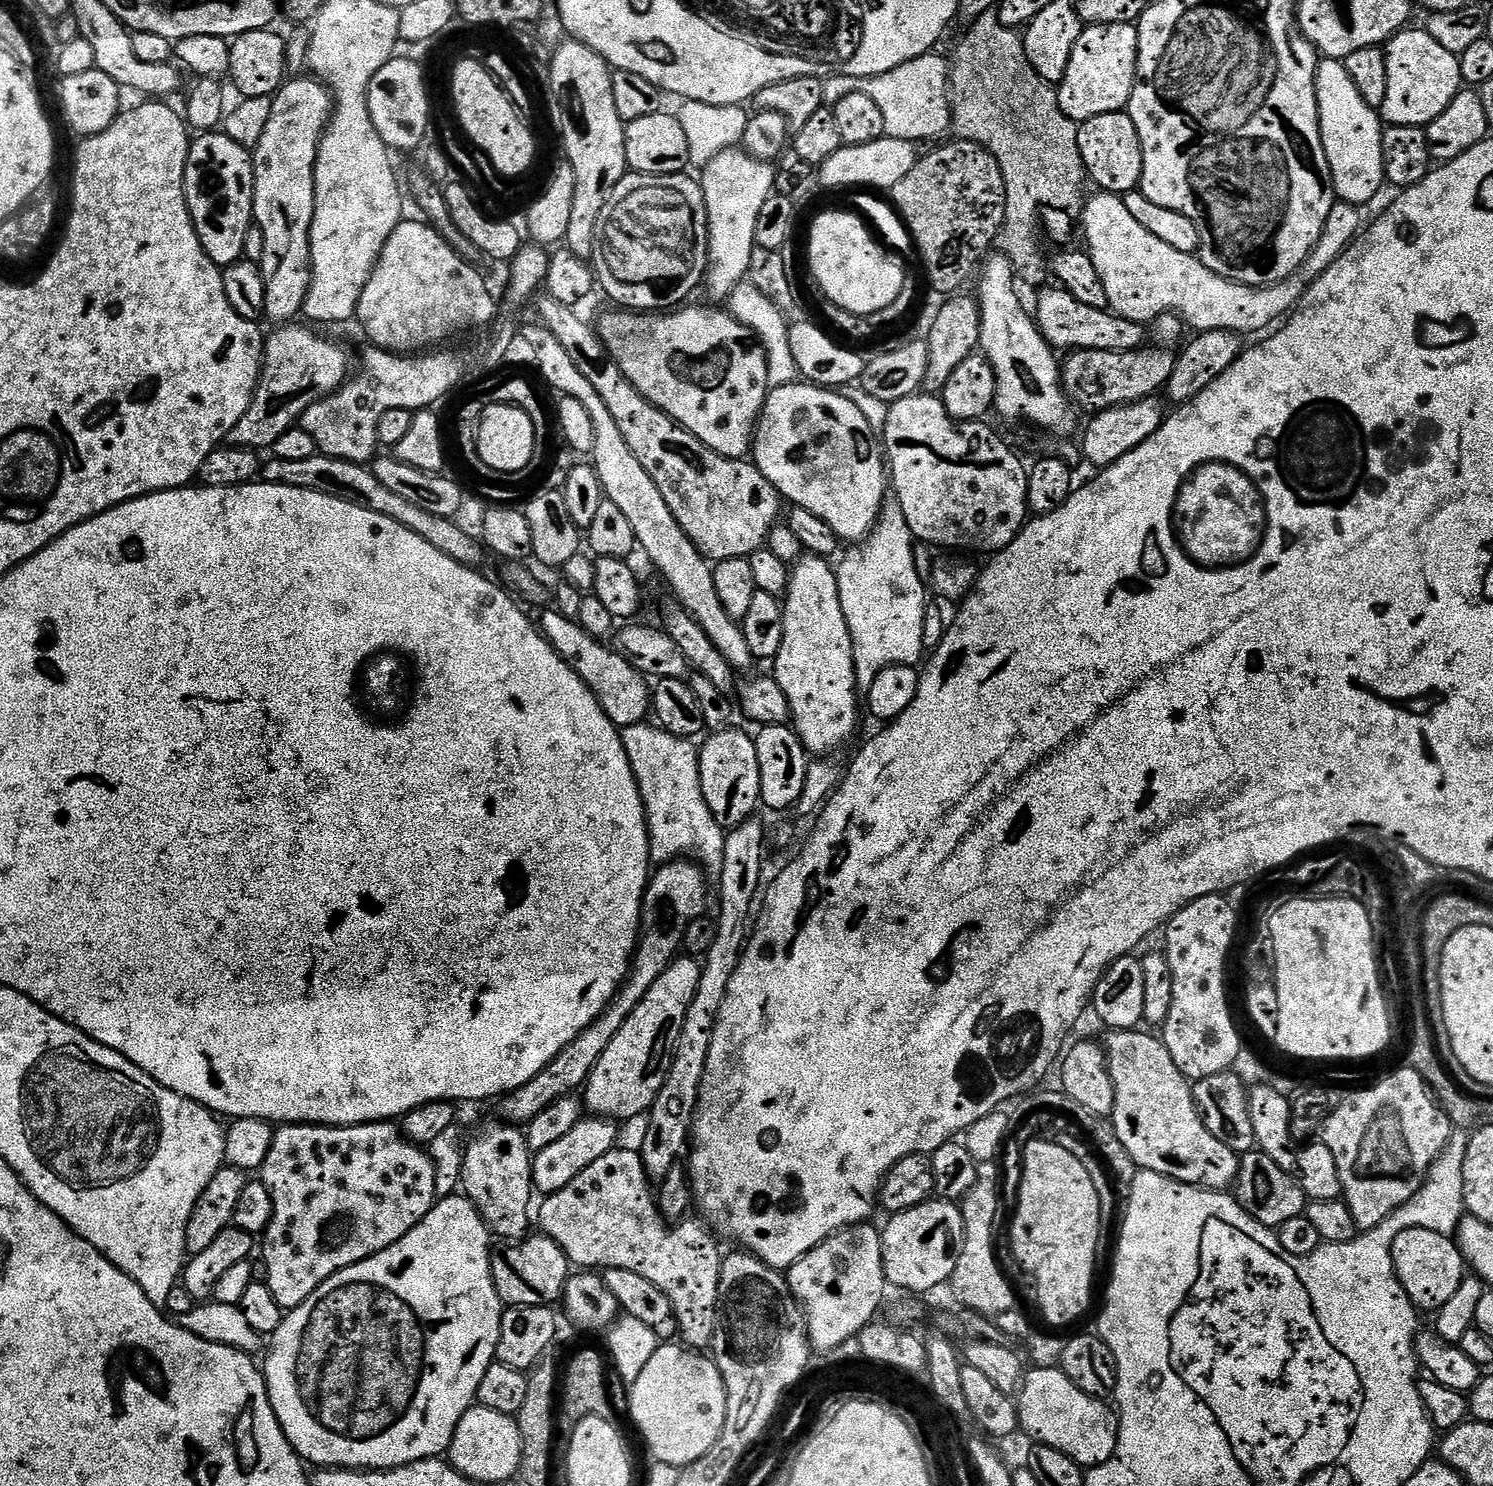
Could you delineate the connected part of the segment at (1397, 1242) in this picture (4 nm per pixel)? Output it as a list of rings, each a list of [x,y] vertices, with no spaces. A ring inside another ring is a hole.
[[[1431,1227],[1402,1230],[1402,1234],[1394,1238],[1392,1257],[1396,1277],[1398,1282],[1402,1282],[1404,1293],[1412,1299],[1417,1309],[1424,1311],[1425,1308],[1428,1314],[1446,1306],[1446,1302],[1458,1291],[1458,1286],[1466,1275],[1464,1255],[1455,1239],[1438,1234]]]

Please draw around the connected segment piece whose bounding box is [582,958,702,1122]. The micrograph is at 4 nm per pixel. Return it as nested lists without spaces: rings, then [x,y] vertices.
[[[677,958],[669,964],[667,970],[650,986],[646,998],[638,1002],[638,1006],[622,1022],[622,1030],[614,1034],[610,1046],[606,1046],[606,1054],[598,1058],[594,1070],[588,1076],[588,1082],[582,1089],[582,1103],[589,1113],[596,1118],[607,1118],[613,1122],[623,1122],[635,1115],[647,1113],[652,1107],[654,1098],[658,1098],[658,1090],[662,1090],[662,1082],[666,1082],[668,1071],[672,1065],[672,1053],[676,1040],[680,1036],[680,1027],[684,1024],[686,1010],[698,990],[698,982],[702,968],[692,960]]]

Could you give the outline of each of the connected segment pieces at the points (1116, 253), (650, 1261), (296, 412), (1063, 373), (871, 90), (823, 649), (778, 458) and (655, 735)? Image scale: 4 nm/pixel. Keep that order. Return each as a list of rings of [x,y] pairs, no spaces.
[[[1101,191],[1087,201],[1084,206],[1082,217],[1082,232],[1088,239],[1086,252],[1092,258],[1101,282],[1105,286],[1106,298],[1111,311],[1123,319],[1133,320],[1134,323],[1147,325],[1156,316],[1163,312],[1176,312],[1189,329],[1197,333],[1209,332],[1210,330],[1222,330],[1223,332],[1260,332],[1263,328],[1271,329],[1276,319],[1287,317],[1292,309],[1300,303],[1300,297],[1304,295],[1306,286],[1324,273],[1335,260],[1344,255],[1349,244],[1359,237],[1362,231],[1360,224],[1361,209],[1354,204],[1337,202],[1330,210],[1330,218],[1326,218],[1326,226],[1314,246],[1314,250],[1308,256],[1308,261],[1300,267],[1298,275],[1291,276],[1289,280],[1281,284],[1266,284],[1263,288],[1251,288],[1248,284],[1235,284],[1233,280],[1222,278],[1214,274],[1201,262],[1199,255],[1182,250],[1174,250],[1174,246],[1166,246],[1162,238],[1154,238],[1150,230],[1146,230],[1134,217],[1130,210],[1126,210],[1123,199],[1119,195]]]
[[[619,1146],[602,1154],[598,1162],[586,1166],[574,1182],[562,1186],[562,1190],[551,1193],[540,1208],[540,1228],[566,1254],[569,1265],[580,1270],[634,1270],[642,1274],[646,1282],[654,1282],[676,1311],[678,1336],[687,1347],[704,1350],[712,1343],[715,1334],[716,1303],[719,1301],[719,1276],[722,1251],[716,1243],[717,1237],[703,1223],[685,1218],[669,1227],[660,1216],[653,1181],[649,1180],[639,1152],[631,1152]]]
[[[296,322],[279,325],[272,330],[272,334],[270,332],[265,337],[260,380],[246,413],[238,418],[234,430],[230,430],[227,443],[231,447],[248,448],[252,451],[271,449],[286,430],[295,427],[305,410],[336,392],[347,381],[350,374],[348,356],[343,348],[326,338],[318,338],[310,329],[298,325]]]
[[[1144,346],[1137,351],[1118,352],[1104,350],[1077,349],[1065,361],[1060,369],[1060,383],[1064,386],[1064,395],[1073,405],[1081,404],[1088,414],[1104,412],[1108,408],[1120,408],[1123,404],[1133,404],[1157,395],[1156,391],[1167,385],[1170,374],[1174,374],[1177,353],[1171,347]]]
[[[936,52],[920,55],[886,74],[854,78],[847,73],[836,72],[821,81],[825,105],[837,104],[847,93],[866,93],[878,105],[882,113],[885,135],[900,141],[921,142],[934,138],[951,127],[950,68]]]
[[[805,554],[791,565],[790,575],[788,578],[788,591],[786,593],[786,599],[783,601],[784,606],[784,629],[782,630],[782,650],[778,650],[774,661],[774,678],[778,682],[778,686],[782,690],[782,694],[786,694],[788,699],[788,705],[792,711],[790,717],[791,727],[794,729],[797,736],[799,736],[801,742],[803,742],[805,749],[813,757],[824,758],[829,754],[836,754],[840,747],[851,738],[856,732],[856,727],[860,724],[860,712],[862,716],[862,700],[858,695],[858,689],[856,686],[856,671],[854,670],[854,658],[852,657],[852,639],[850,638],[850,630],[846,626],[846,618],[842,614],[842,602],[840,601],[840,595],[838,594],[838,582],[836,581],[836,574],[831,564],[825,557],[814,556],[811,554]]]
[[[795,382],[771,389],[760,412],[750,456],[756,468],[762,470],[789,505],[805,508],[822,518],[841,541],[863,540],[880,518],[886,491],[886,456],[881,441],[873,437],[861,411],[839,391],[811,382]]]
[[[635,724],[626,727],[621,729],[621,736],[627,757],[630,758],[631,768],[639,784],[639,792],[642,794],[653,863],[661,865],[689,855],[700,864],[709,877],[719,877],[725,857],[726,832],[710,813],[702,795],[699,747],[691,739],[672,735],[654,724]]]

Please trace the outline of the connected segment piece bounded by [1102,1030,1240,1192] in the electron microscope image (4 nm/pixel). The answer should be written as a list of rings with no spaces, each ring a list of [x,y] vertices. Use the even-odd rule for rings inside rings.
[[[1112,1030],[1102,1040],[1104,1054],[1108,1058],[1108,1074],[1116,1095],[1110,1119],[1118,1134],[1118,1142],[1126,1146],[1126,1154],[1134,1158],[1137,1169],[1157,1172],[1183,1184],[1209,1188],[1211,1192],[1231,1189],[1240,1169],[1240,1156],[1230,1150],[1230,1146],[1222,1146],[1222,1142],[1206,1130],[1194,1106],[1192,1084],[1180,1073],[1178,1066],[1174,1066],[1174,1058],[1170,1058],[1170,1050],[1166,1050],[1163,1039],[1144,1031],[1148,1030]]]

